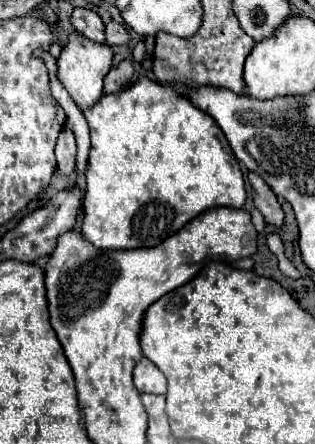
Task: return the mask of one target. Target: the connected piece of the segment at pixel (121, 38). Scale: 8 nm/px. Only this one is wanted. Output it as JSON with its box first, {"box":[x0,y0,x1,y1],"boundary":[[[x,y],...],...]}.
{"box":[106,20,130,46],"boundary":[[[110,20],[106,24],[106,44],[108,46],[122,46],[122,44],[128,44],[128,42],[130,42],[128,30],[122,24]]]}

